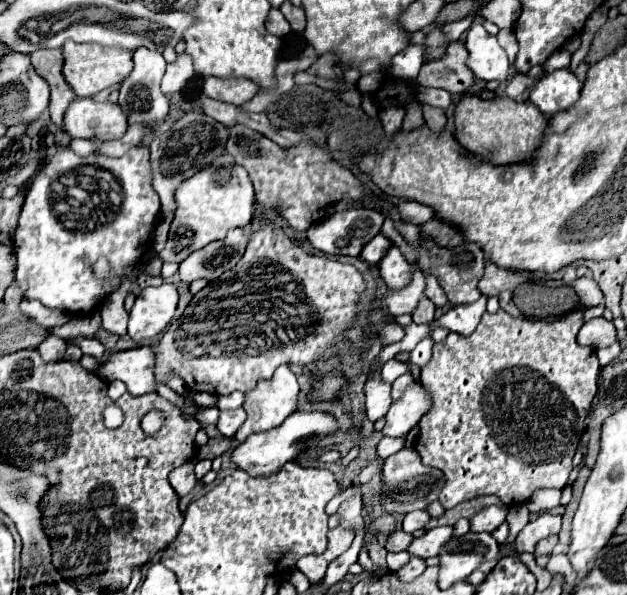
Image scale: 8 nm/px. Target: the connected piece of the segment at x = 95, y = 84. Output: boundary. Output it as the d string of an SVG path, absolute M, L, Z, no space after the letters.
M68 40L64 42L62 52L64 52L64 70L62 70L64 78L80 98L94 96L106 88L112 88L132 72L132 52L118 46L102 48L100 44L78 44L74 40Z

